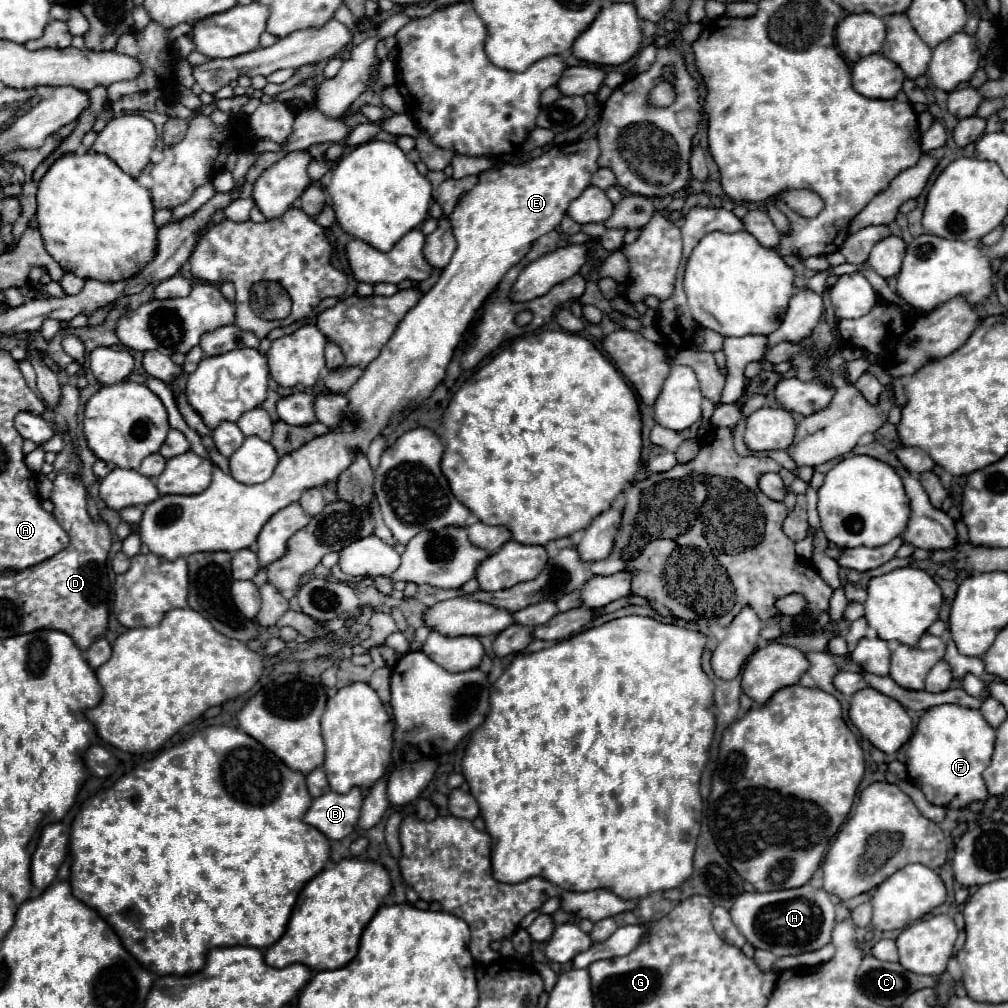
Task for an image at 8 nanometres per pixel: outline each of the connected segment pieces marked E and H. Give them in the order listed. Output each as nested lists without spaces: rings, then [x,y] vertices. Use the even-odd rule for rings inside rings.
[[[590,138],[550,148],[520,166],[504,164],[498,170],[478,174],[478,184],[460,198],[452,212],[452,230],[458,248],[450,264],[440,272],[438,282],[402,318],[380,356],[366,366],[364,374],[346,392],[350,404],[340,428],[332,428],[324,436],[316,436],[316,440],[304,444],[304,448],[282,456],[272,478],[262,484],[240,484],[214,466],[212,484],[204,492],[196,496],[160,496],[144,508],[140,522],[140,538],[150,552],[164,560],[176,560],[194,552],[236,552],[248,548],[278,510],[298,502],[310,488],[336,482],[358,454],[368,452],[372,440],[396,416],[404,410],[418,408],[430,398],[442,382],[446,366],[482,302],[502,276],[528,254],[536,238],[560,226],[568,204],[584,192],[592,174],[598,170],[598,156],[598,142]]]
[[[804,884],[792,890],[778,892],[744,892],[736,898],[730,916],[738,930],[754,948],[770,950],[776,956],[814,952],[832,942],[832,928],[836,926],[836,914],[830,894],[822,888]]]

